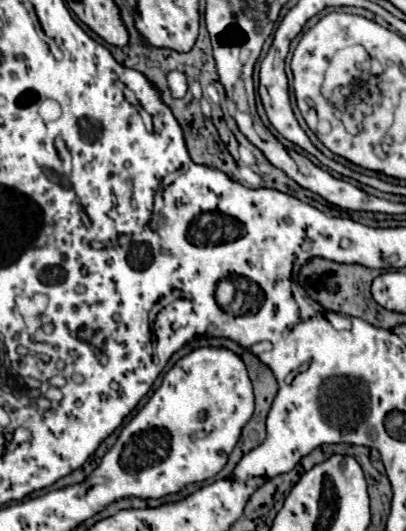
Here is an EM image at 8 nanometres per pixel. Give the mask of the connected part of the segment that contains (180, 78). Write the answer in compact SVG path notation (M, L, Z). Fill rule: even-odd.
M170 71L166 75L168 87L172 91L172 97L184 97L186 95L186 75L180 71Z

